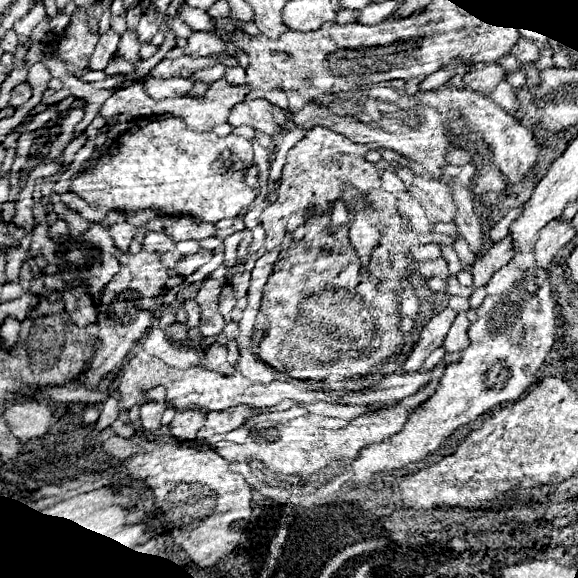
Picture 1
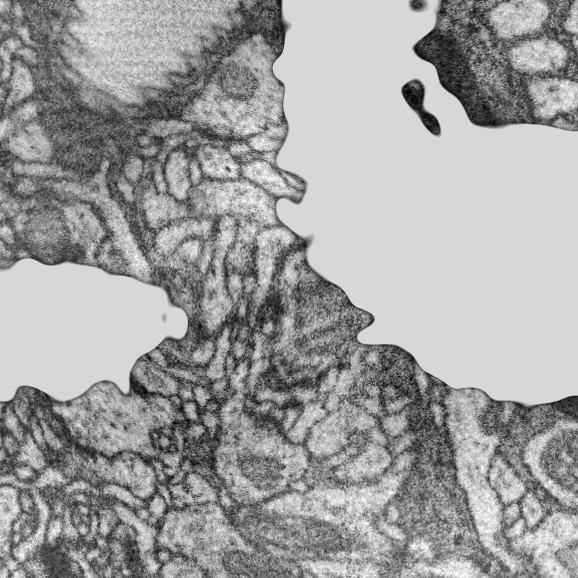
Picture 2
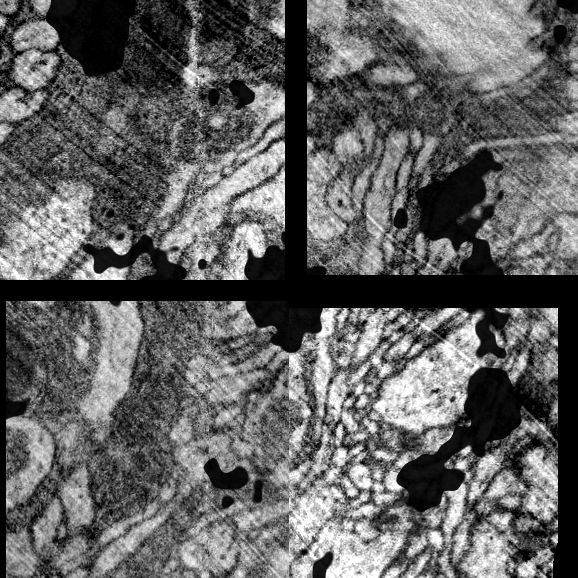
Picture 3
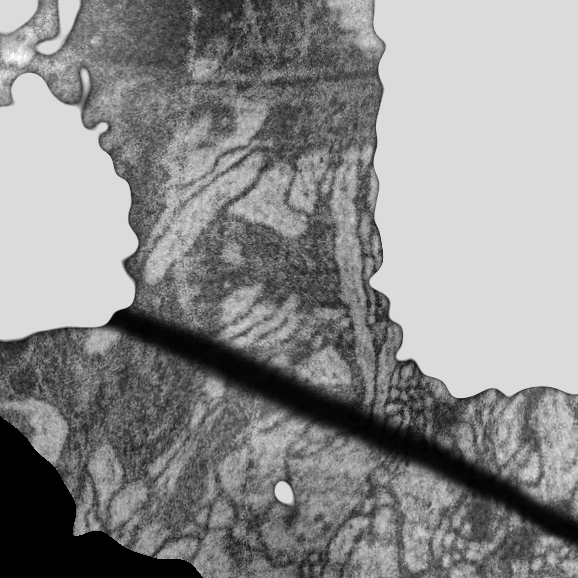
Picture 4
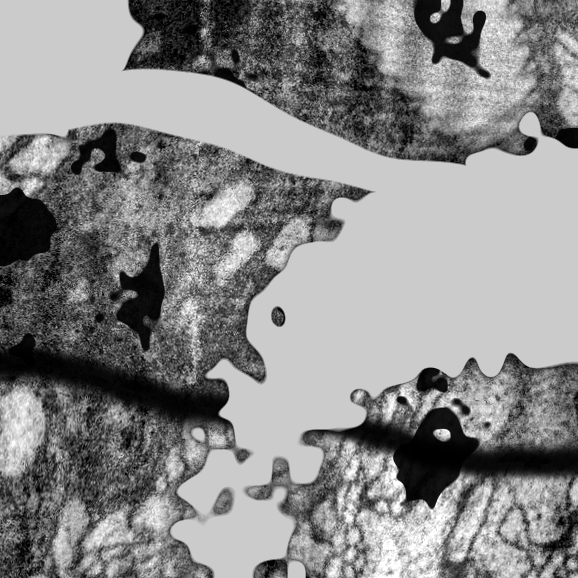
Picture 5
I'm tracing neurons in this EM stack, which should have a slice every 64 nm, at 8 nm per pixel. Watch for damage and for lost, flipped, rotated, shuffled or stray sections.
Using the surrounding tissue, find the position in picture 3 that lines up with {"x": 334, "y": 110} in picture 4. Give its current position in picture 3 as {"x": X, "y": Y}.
{"x": 380, "y": 105}

